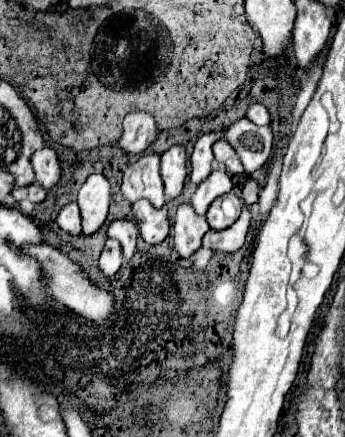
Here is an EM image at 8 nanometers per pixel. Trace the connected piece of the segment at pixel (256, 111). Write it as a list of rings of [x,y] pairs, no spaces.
[[[255,103],[255,105],[249,107],[249,111],[247,111],[247,119],[253,121],[255,125],[269,125],[269,123],[271,123],[271,117],[269,117],[265,105],[261,105],[261,103]]]

